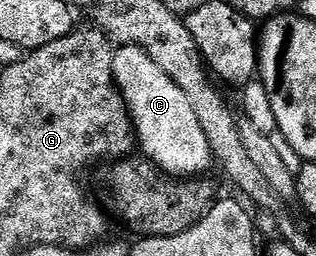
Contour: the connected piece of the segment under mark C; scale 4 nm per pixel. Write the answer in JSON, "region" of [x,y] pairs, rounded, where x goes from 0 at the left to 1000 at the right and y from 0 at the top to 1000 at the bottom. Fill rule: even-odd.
{"region":[[[373,180],[358,207],[358,305],[396,387],[396,414],[408,422],[427,543],[456,617],[522,680],[563,691],[636,691],[658,672],[649,664],[661,648],[677,648],[680,617],[655,520],[642,520],[630,492],[630,457],[617,457],[592,363],[579,363],[579,348],[566,348],[566,332],[554,332],[554,316],[478,238],[465,203],[443,184]]]}

